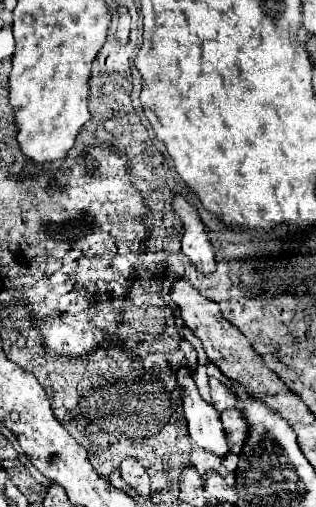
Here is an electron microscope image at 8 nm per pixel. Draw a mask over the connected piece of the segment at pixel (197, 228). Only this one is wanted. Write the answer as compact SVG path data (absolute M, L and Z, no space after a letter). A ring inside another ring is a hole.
M175 196L173 210L183 220L183 238L181 238L181 250L191 260L191 264L197 266L199 272L211 274L215 272L215 248L209 242L207 228L199 220L199 214L195 206L187 204L183 196Z

